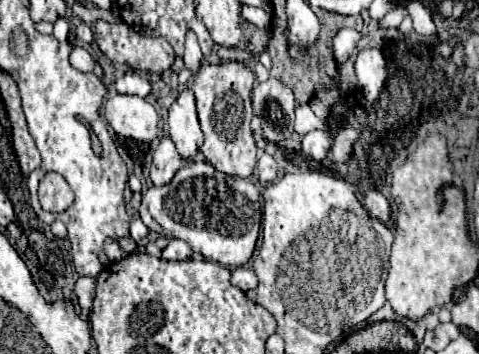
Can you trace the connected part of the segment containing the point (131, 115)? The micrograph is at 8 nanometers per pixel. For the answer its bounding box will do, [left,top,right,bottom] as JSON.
[106,95,160,143]

